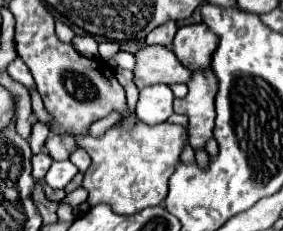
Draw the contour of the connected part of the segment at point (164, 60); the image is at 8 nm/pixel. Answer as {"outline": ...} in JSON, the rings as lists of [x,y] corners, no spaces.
{"outline":[[[142,47],[136,51],[136,69],[134,69],[134,83],[138,89],[156,85],[156,83],[188,83],[192,71],[186,69],[172,49],[168,47]]]}

